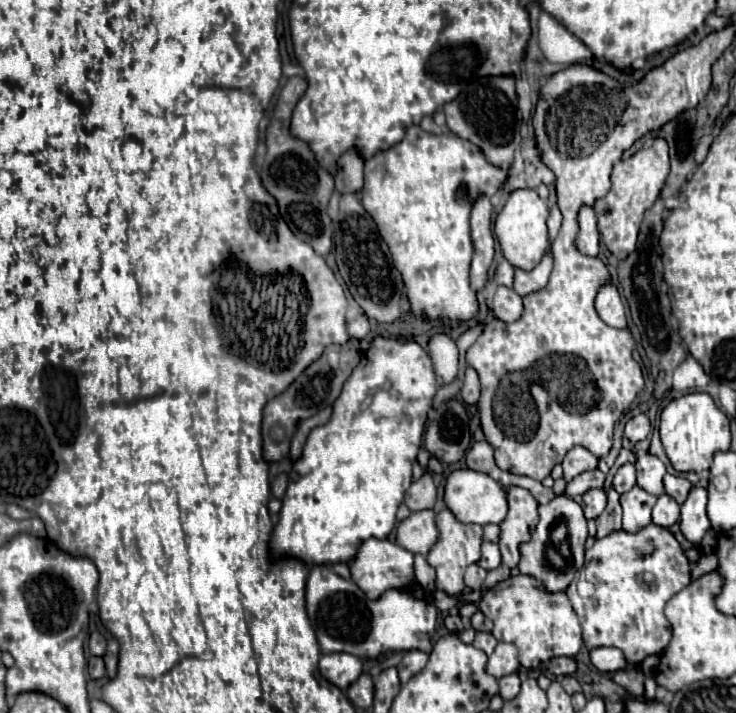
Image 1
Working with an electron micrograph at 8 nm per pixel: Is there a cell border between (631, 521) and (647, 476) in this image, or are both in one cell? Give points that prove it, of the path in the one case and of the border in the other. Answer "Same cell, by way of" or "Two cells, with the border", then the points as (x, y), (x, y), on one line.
Two cells, with the border (636, 486), (640, 487), (640, 489), (644, 489), (644, 491), (647, 491), (652, 495), (655, 495), (657, 498)

